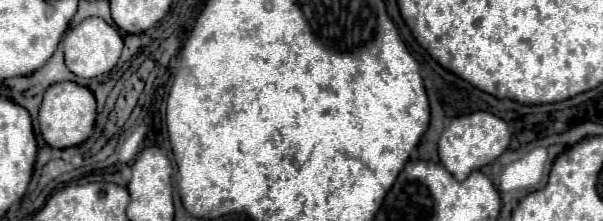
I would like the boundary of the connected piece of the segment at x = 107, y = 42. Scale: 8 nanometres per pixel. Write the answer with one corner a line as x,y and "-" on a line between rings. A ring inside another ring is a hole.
96,16
86,18
76,28
72,28
62,44
64,44
64,60
68,70
80,78
94,78
110,72
122,54
122,36
118,28
106,24
102,18

